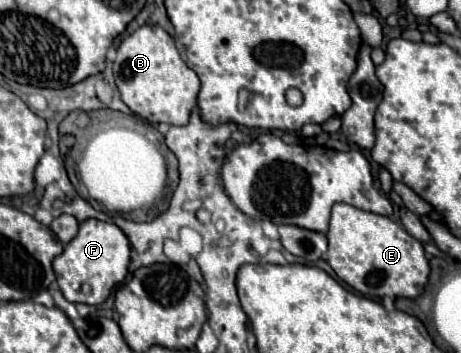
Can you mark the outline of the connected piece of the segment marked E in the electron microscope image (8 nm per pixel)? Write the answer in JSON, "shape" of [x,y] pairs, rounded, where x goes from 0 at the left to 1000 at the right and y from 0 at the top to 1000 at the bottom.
{"shape":[[[727,575],[709,683],[714,705],[705,717],[705,739],[718,751],[735,790],[787,836],[905,841],[926,802],[931,745],[922,734],[918,688],[892,671],[866,632],[848,626],[844,615],[787,598],[753,575]]]}

